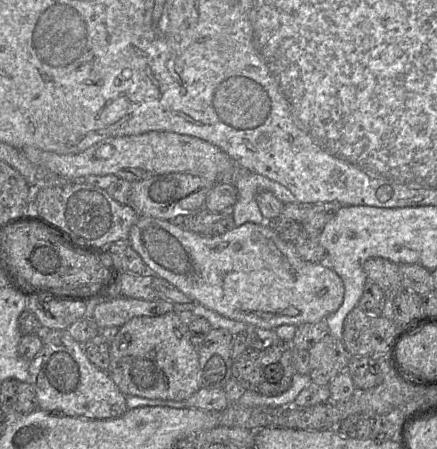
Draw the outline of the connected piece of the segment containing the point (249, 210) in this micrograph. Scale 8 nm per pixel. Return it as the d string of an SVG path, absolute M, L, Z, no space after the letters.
M242 171L236 178L237 201L233 206L232 217L236 227L245 223L265 224L257 204L256 196L260 191L269 191L282 203L296 203L296 197L283 185L263 175Z

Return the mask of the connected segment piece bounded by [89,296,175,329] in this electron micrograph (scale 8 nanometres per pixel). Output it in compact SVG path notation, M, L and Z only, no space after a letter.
M120 296L92 306L89 315L101 329L109 326L121 327L134 317L161 316L174 310L175 304L164 298L147 301Z

